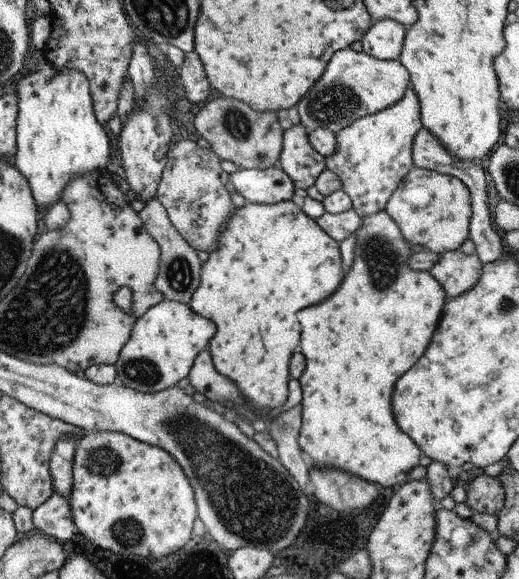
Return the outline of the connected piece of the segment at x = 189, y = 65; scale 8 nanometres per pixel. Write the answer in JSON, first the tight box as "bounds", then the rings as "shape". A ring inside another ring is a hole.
{"bounds":[180,50,211,103],"shape":[[[193,50],[184,54],[180,75],[186,98],[192,103],[203,102],[207,98],[211,86],[197,51]]]}

